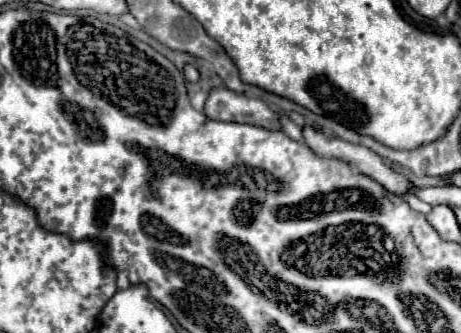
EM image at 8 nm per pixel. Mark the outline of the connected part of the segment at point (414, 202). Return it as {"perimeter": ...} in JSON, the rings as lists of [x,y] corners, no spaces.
{"perimeter":[[[410,192],[396,194],[396,196],[400,196],[404,202],[408,202],[408,206],[410,206],[412,210],[418,210],[418,212],[422,212],[422,214],[426,214],[426,212],[430,210],[430,206],[428,206],[428,204],[424,204],[420,198],[416,198],[416,196],[414,196],[414,194],[410,194]]]}

